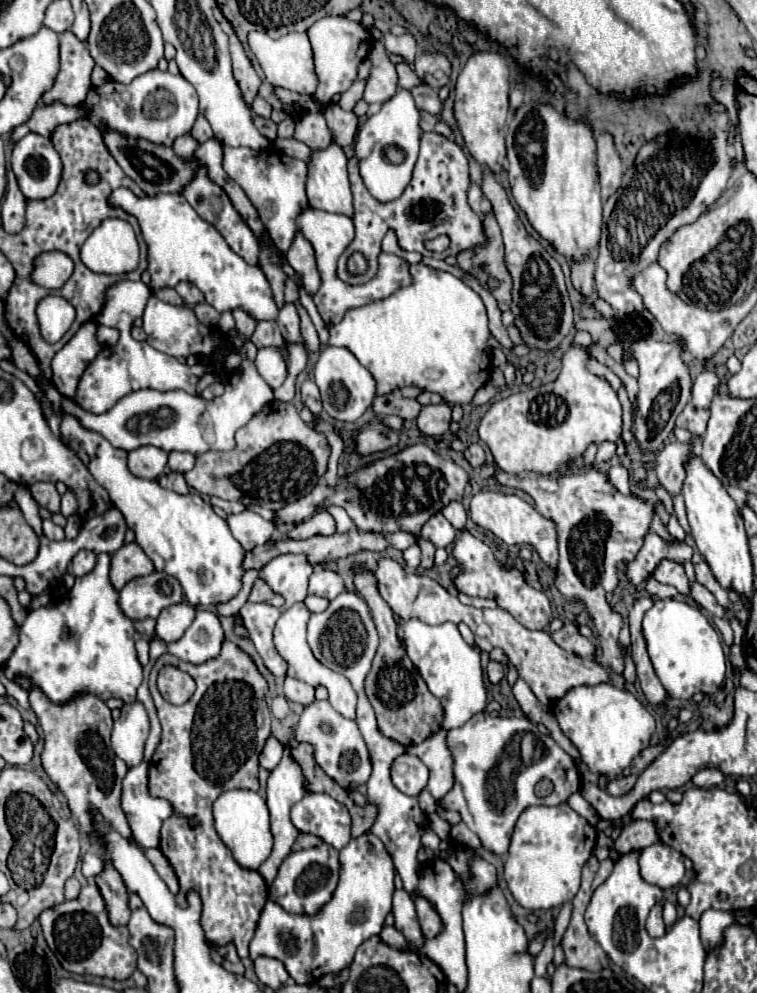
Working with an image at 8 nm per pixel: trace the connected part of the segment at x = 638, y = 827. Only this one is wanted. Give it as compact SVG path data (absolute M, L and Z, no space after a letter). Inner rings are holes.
M632 820L630 824L622 828L620 836L614 842L614 848L620 854L628 854L632 850L646 848L658 840L660 836L658 836L658 826L654 820Z

